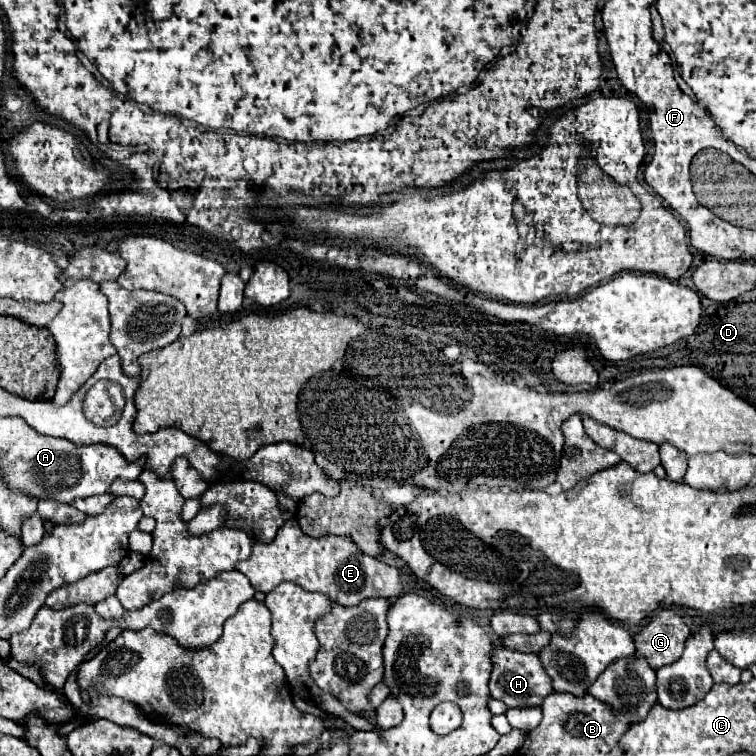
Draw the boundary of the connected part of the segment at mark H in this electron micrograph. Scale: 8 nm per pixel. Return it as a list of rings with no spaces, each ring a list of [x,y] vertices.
[[[495,647],[491,657],[493,657],[493,673],[489,679],[489,689],[493,699],[499,699],[509,707],[521,707],[521,705],[535,707],[541,705],[549,693],[553,693],[551,679],[547,677],[537,653],[521,653],[505,647]]]

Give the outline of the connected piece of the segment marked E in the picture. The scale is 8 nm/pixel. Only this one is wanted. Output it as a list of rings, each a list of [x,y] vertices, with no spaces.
[[[285,521],[271,543],[253,543],[251,557],[237,561],[235,569],[251,581],[255,591],[269,593],[283,581],[291,581],[301,585],[305,591],[325,593],[331,601],[343,607],[353,607],[367,597],[395,599],[403,593],[397,567],[361,553],[361,549],[357,549],[357,545],[347,537],[309,537],[301,531],[297,521]]]

